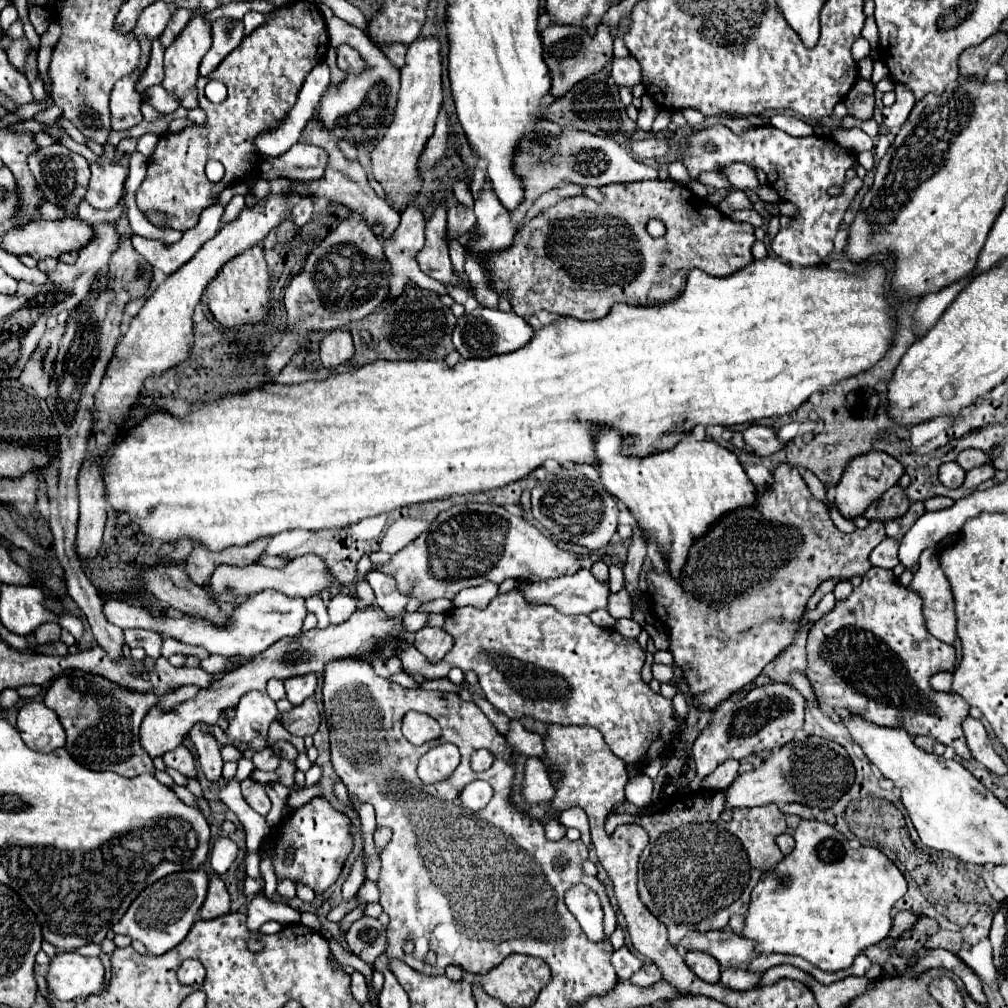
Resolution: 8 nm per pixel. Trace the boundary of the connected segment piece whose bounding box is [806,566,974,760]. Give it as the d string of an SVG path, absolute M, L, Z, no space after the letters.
M870 568L868 574L862 578L862 584L858 588L854 588L854 592L846 598L846 600L840 600L836 602L834 610L830 610L826 616L822 616L808 632L808 668L806 668L806 676L812 684L812 688L816 690L816 698L820 702L826 702L828 706L832 706L838 714L842 716L848 716L848 714L854 714L854 716L860 716L872 724L878 724L878 726L886 726L886 728L904 728L912 738L914 736L932 736L934 740L942 742L944 746L950 746L956 750L956 754L962 758L962 760L974 760L968 746L966 746L966 738L964 738L964 732L962 732L962 720L968 716L968 704L964 702L962 696L950 692L936 692L930 688L928 680L930 676L934 676L936 672L954 672L954 666L956 666L956 652L954 652L954 646L950 644L942 644L938 642L932 634L928 634L928 628L926 628L926 618L924 618L924 606L922 606L922 598L918 592L914 592L910 586L902 586L894 572L892 570L884 570L884 568Z

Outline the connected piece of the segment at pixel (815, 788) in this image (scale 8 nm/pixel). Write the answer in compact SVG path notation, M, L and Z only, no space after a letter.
M800 736L798 740L782 746L780 752L774 752L760 768L740 774L726 790L726 806L742 808L800 802L810 808L826 810L834 806L852 784L854 766L848 752L840 744L820 736Z

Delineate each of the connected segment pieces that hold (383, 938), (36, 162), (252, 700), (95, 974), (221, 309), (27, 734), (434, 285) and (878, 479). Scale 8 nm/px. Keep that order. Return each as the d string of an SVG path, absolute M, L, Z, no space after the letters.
M362 916L348 928L346 944L352 954L360 956L366 964L372 966L374 960L382 956L388 948L386 926L382 926L376 918Z
M40 148L28 156L28 166L44 200L66 210L70 218L78 218L78 204L86 198L90 180L90 168L86 158L44 158L44 148Z
M252 690L240 698L236 706L236 716L224 730L230 742L250 742L254 736L268 734L268 726L276 720L276 704L266 692Z
M62 952L62 954L56 954L50 960L48 988L54 992L54 996L58 1000L78 1000L78 998L86 998L86 996L92 996L92 994L106 992L102 960L100 958L80 956L78 952Z
M260 244L248 248L246 252L234 256L228 260L220 272L216 274L214 282L206 286L204 292L210 300L210 312L214 318L228 328L246 324L246 322L258 322L268 314L268 270L264 260L264 248Z
M28 700L18 712L18 730L24 744L30 750L50 754L56 748L62 748L66 742L64 728L48 706L36 700Z
M412 204L408 206L406 210L402 210L402 220L400 220L400 226L394 234L394 238L384 244L384 252L386 252L386 258L390 260L392 264L392 280L390 280L390 296L392 298L398 298L398 294L402 294L404 286L408 282L418 282L418 286L422 288L428 288L428 290L436 290L436 293L440 295L447 295L447 289L444 284L428 278L416 264L414 260L414 254L424 246L424 228L426 228L426 216L424 216L426 208L424 206L418 206L418 204Z
M866 452L866 454L854 456L848 462L848 466L844 468L844 474L842 474L838 486L834 488L834 498L836 498L836 506L838 506L840 514L844 518L862 516L864 510L868 508L868 504L878 500L890 486L894 486L902 474L904 474L904 466L886 452Z

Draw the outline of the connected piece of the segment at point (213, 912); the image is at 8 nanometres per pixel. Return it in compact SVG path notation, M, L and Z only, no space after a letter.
M212 874L206 900L200 908L200 916L204 920L212 920L212 918L218 918L220 914L228 914L228 912L230 912L230 894L228 894L224 882L216 874Z

